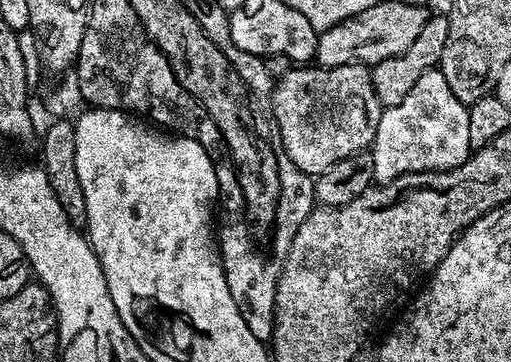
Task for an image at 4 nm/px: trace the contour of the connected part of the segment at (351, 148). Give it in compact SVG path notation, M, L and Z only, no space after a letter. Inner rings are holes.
M360 62L342 66L301 64L276 79L273 87L273 115L279 124L283 148L293 163L310 176L321 174L331 168L331 164L339 164L339 160L347 156L368 151L379 128L382 109L379 96L375 96L373 71Z

